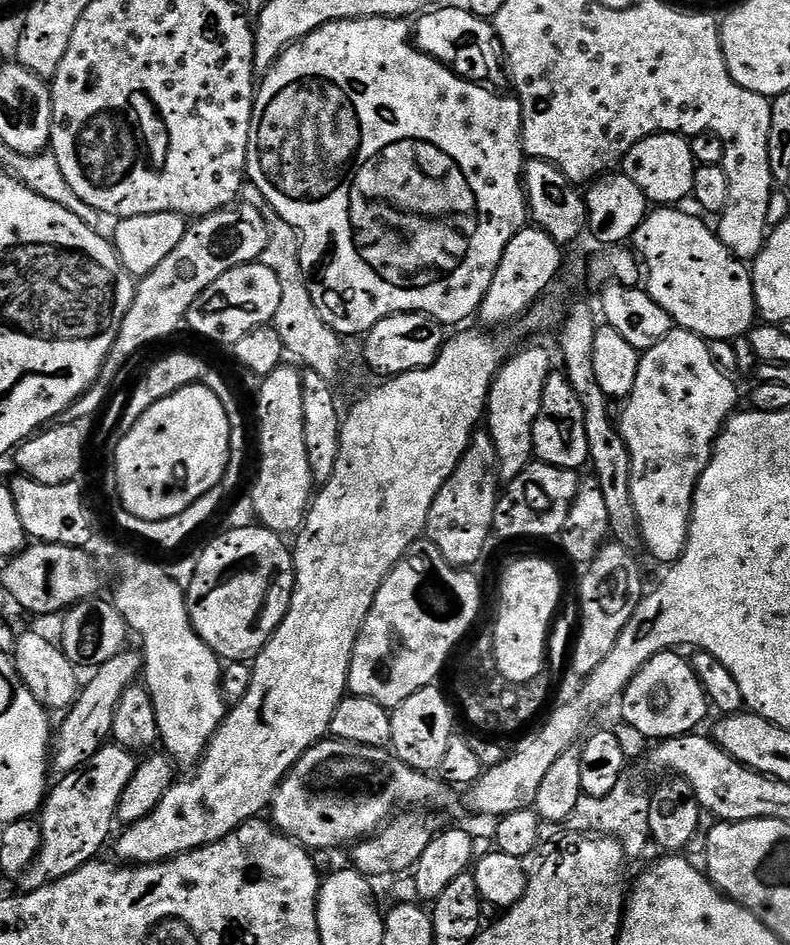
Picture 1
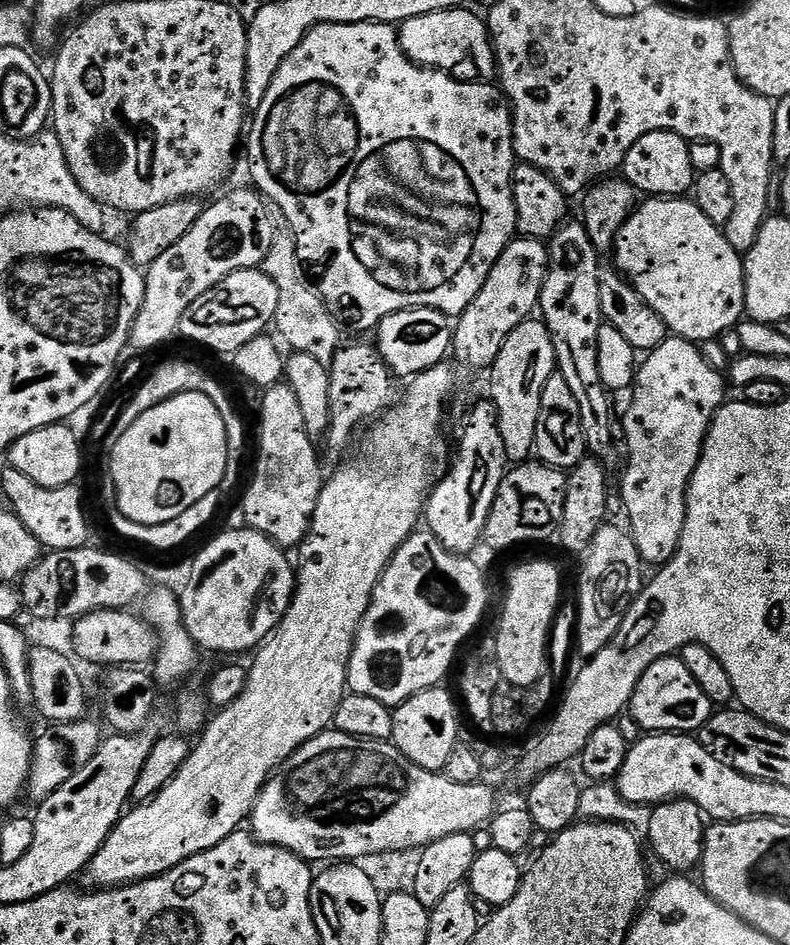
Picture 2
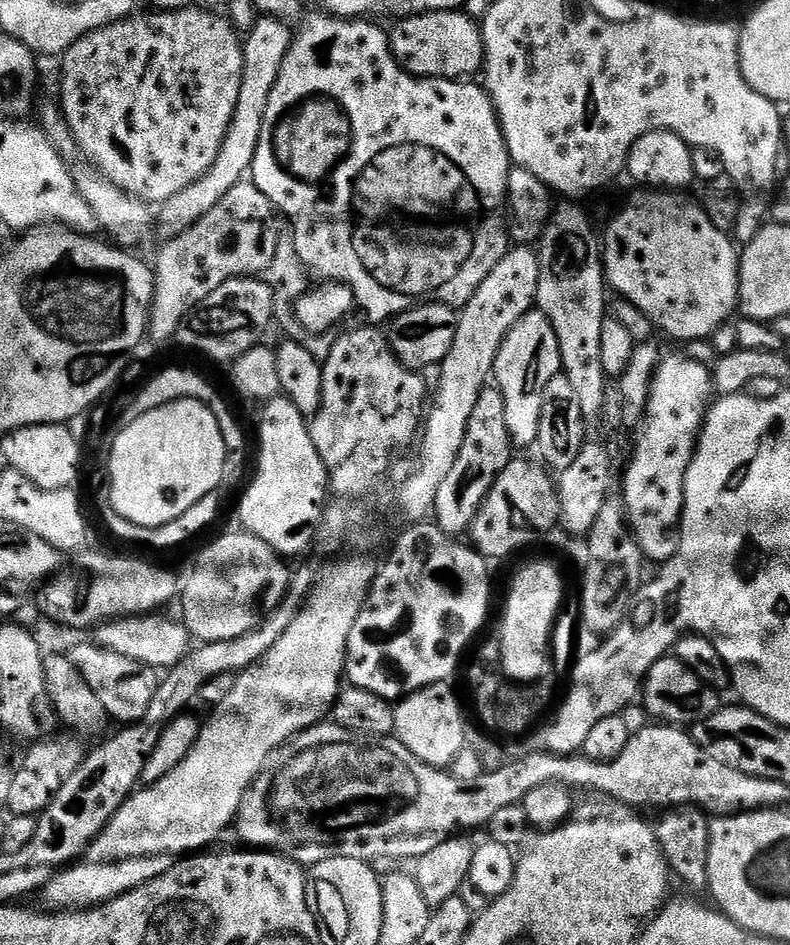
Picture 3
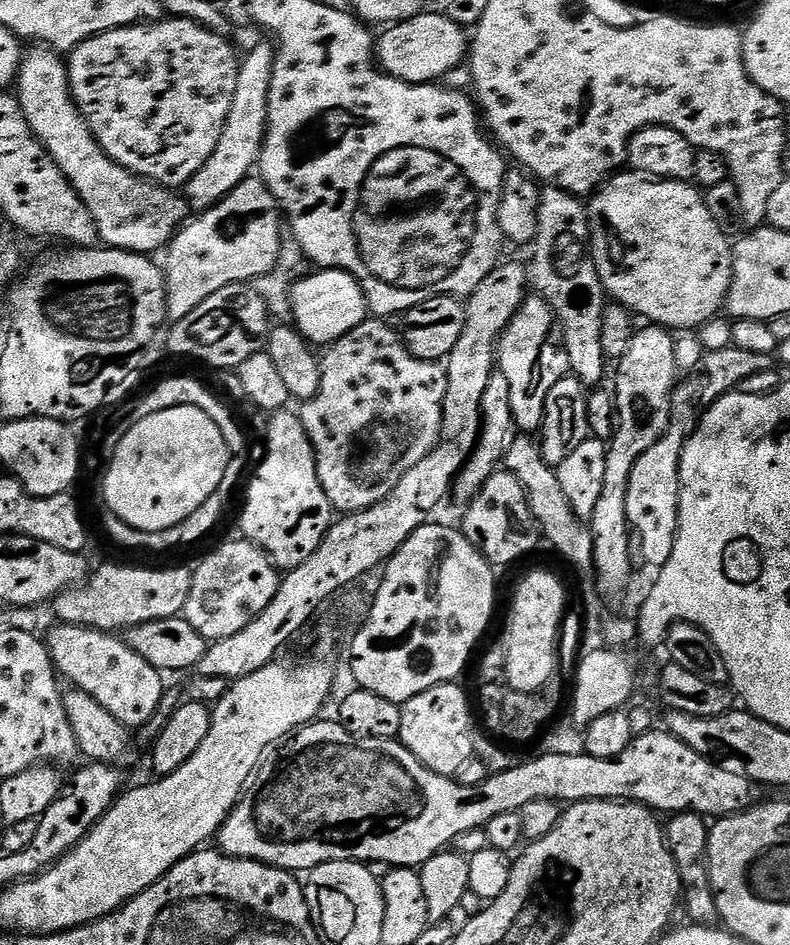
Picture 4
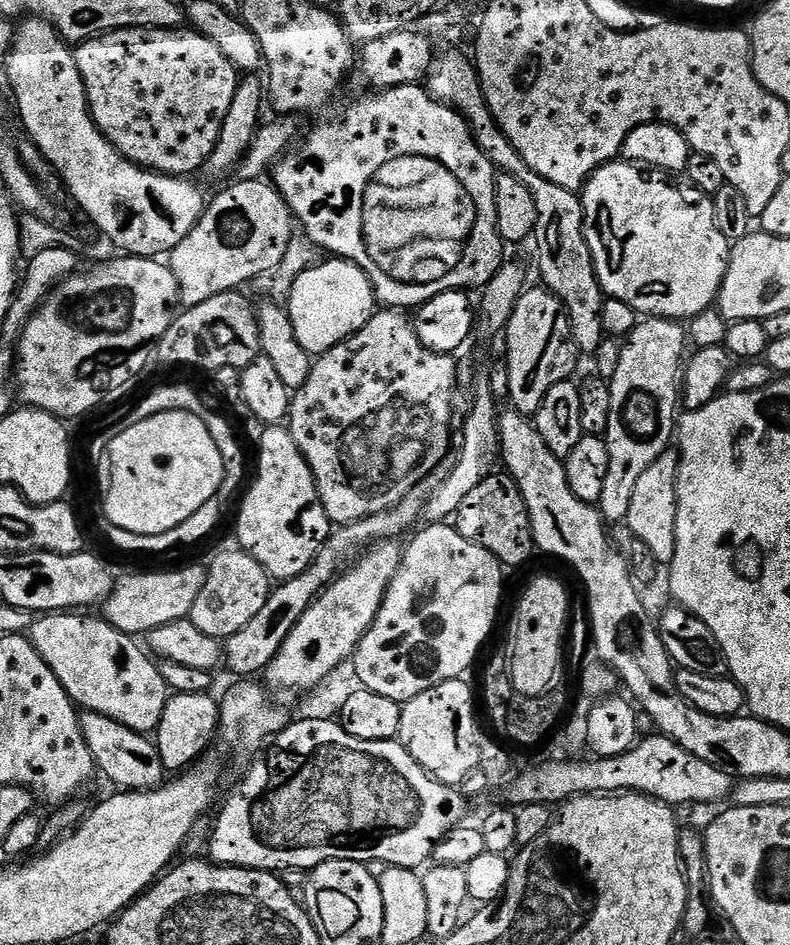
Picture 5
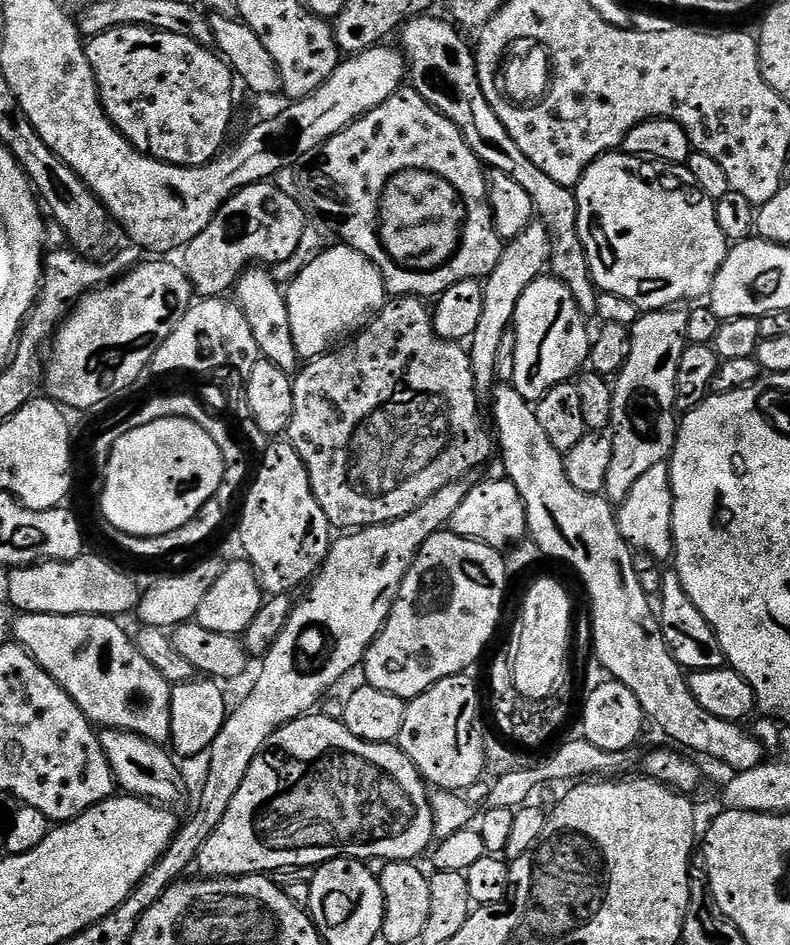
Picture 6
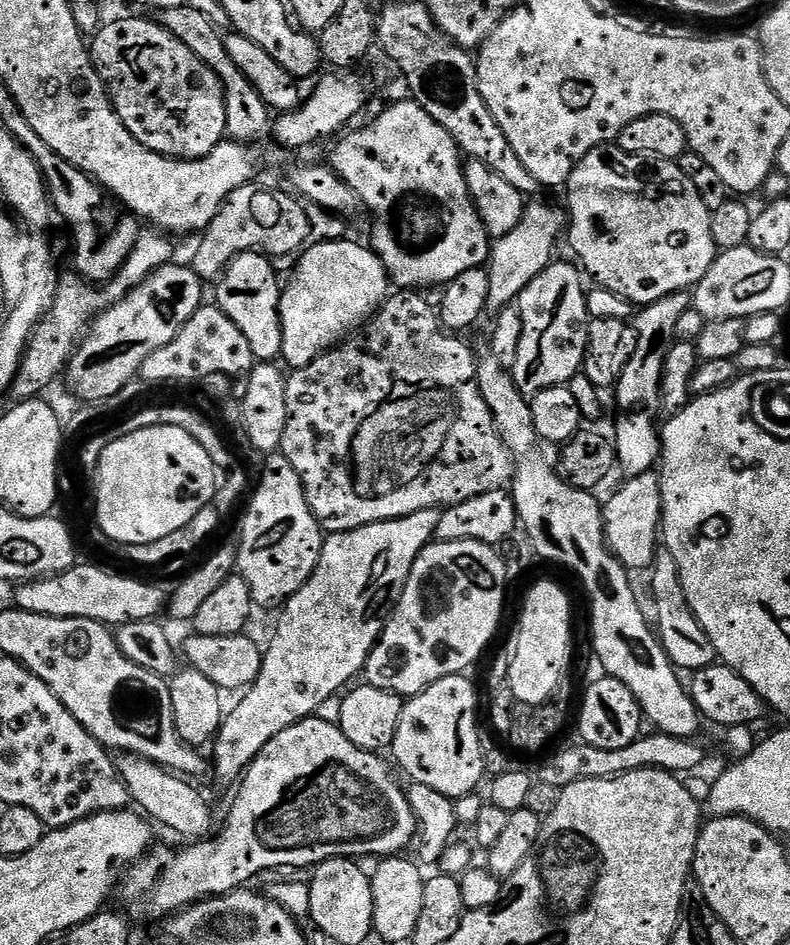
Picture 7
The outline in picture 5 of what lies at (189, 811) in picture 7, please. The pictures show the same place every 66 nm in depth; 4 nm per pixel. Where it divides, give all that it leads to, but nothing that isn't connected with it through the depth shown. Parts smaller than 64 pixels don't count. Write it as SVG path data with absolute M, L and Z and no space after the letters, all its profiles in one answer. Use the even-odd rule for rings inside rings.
M85 711L80 717L82 738L90 746L99 775L113 780L120 790L147 792L160 787L166 780L166 769L155 743L145 733L135 732L97 712Z

